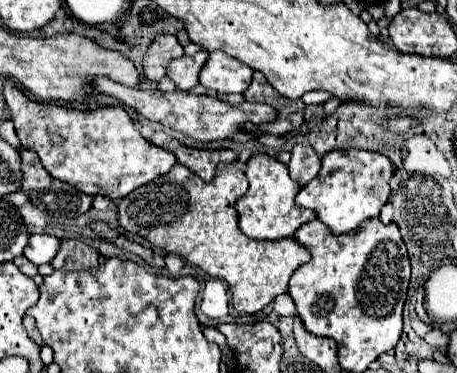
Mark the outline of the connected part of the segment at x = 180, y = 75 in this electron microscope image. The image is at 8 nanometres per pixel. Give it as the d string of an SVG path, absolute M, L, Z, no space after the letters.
M198 51L192 57L184 55L180 59L174 59L168 63L168 77L176 83L176 87L180 91L190 91L192 87L196 87L200 83L198 75L200 75L202 67L206 65L206 61L208 61L206 51Z

